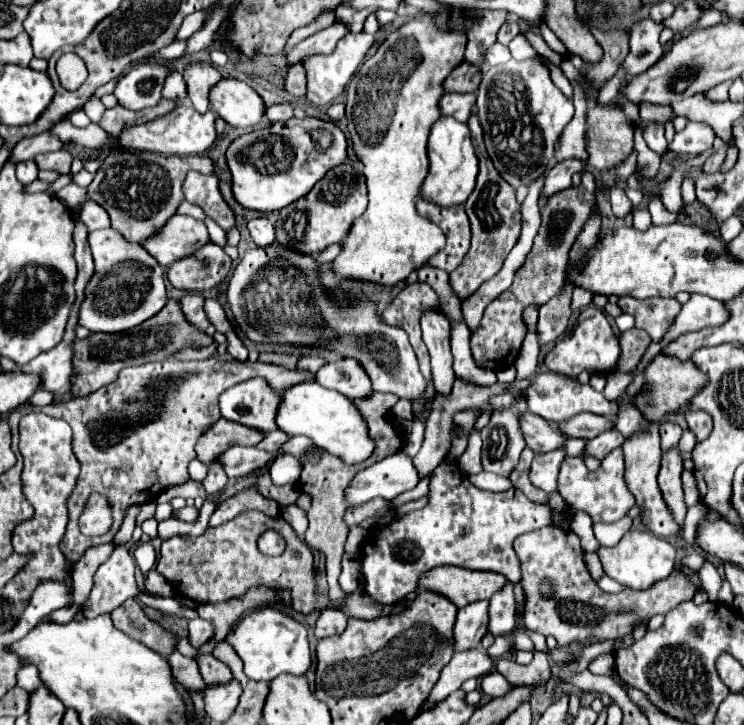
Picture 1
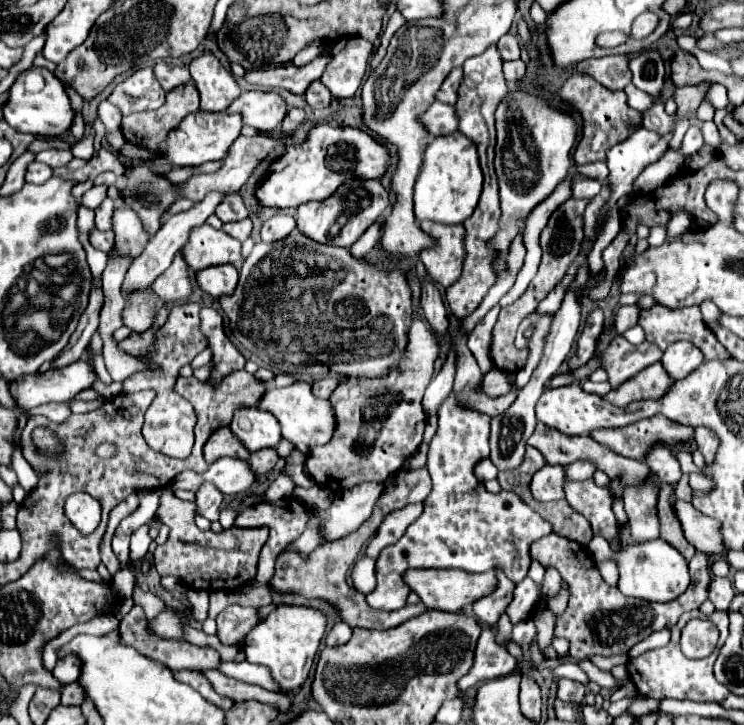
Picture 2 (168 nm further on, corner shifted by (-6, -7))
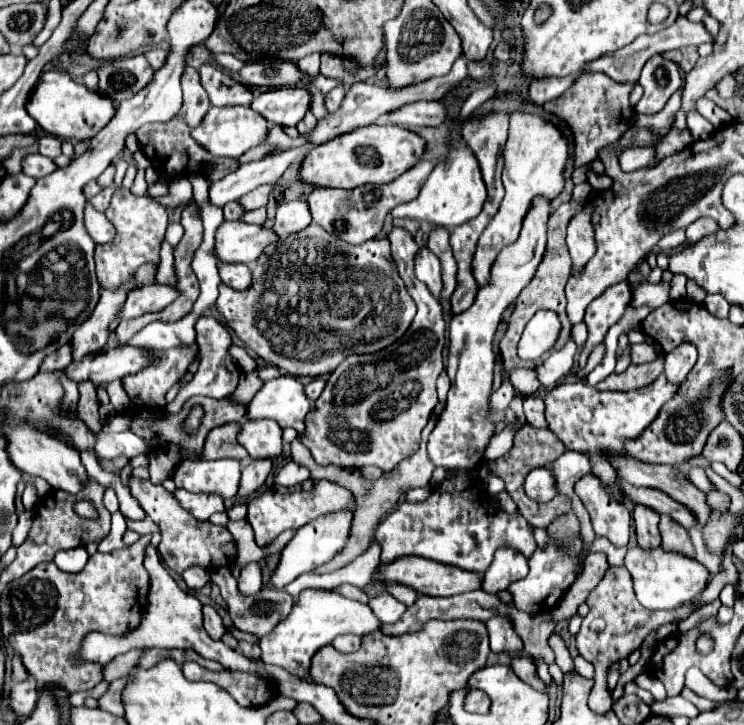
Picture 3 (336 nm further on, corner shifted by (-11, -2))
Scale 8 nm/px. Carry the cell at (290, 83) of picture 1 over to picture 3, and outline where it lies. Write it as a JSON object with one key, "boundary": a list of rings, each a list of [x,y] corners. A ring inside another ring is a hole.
{"boundary":[[[339,86],[339,88],[333,88],[331,92],[325,94],[325,106],[329,112],[335,112],[343,100],[343,94],[345,94],[345,88]]]}

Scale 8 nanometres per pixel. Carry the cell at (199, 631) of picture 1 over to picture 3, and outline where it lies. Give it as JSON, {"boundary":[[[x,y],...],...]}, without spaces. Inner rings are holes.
{"boundary":[[[219,568],[219,570],[211,572],[211,582],[219,586],[223,600],[227,602],[227,610],[229,610],[231,622],[233,622],[233,626],[235,626],[237,630],[241,630],[241,632],[247,632],[247,634],[253,634],[253,636],[261,638],[261,636],[265,636],[267,632],[271,632],[271,630],[275,628],[275,624],[291,612],[293,598],[291,598],[285,590],[265,590],[265,592],[257,592],[257,594],[245,596],[245,594],[239,592],[237,582],[235,582],[235,578],[231,576],[231,570],[229,570],[229,568]]]}

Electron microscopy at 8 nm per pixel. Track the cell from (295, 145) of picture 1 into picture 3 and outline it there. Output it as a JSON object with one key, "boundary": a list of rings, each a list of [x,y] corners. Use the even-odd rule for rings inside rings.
{"boundary":[[[371,124],[371,126],[361,126],[359,130],[351,130],[347,134],[341,134],[339,138],[333,138],[331,142],[319,144],[315,146],[307,158],[301,162],[299,168],[299,182],[303,184],[311,184],[313,188],[319,186],[331,186],[331,188],[355,188],[355,186],[363,186],[363,184],[387,184],[391,180],[395,180],[397,176],[401,176],[405,170],[413,168],[419,160],[419,156],[423,154],[425,148],[425,140],[419,138],[417,134],[395,126],[395,124]]]}

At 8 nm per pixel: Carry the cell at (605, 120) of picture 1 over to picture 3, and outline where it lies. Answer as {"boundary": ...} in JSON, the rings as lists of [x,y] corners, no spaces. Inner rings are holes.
{"boundary":[[[593,72],[577,78],[565,94],[543,106],[549,114],[563,118],[571,126],[575,136],[575,166],[591,164],[603,146],[615,144],[635,124],[635,108],[629,102],[631,90],[631,84],[619,84],[601,72]]]}

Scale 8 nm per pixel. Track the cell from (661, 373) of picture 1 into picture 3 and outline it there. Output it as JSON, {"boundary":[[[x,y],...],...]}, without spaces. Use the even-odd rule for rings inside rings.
{"boundary":[[[655,360],[649,364],[631,364],[623,374],[611,374],[603,382],[597,384],[597,390],[615,390],[615,392],[629,392],[649,386],[655,378],[663,372],[663,360]]]}

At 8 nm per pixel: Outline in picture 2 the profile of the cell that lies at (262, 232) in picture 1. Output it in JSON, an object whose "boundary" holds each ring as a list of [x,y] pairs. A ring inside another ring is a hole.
{"boundary":[[[278,213],[272,219],[268,219],[262,227],[262,241],[266,243],[274,243],[278,239],[284,239],[286,235],[290,235],[296,229],[296,219],[292,215],[286,213]]]}

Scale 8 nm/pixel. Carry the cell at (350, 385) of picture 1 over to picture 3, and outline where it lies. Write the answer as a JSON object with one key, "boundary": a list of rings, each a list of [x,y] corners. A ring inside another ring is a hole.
{"boundary":[[[315,378],[315,380],[311,380],[311,382],[305,386],[305,394],[315,402],[315,400],[321,396],[323,388],[325,388],[325,380],[323,380],[323,378]]]}

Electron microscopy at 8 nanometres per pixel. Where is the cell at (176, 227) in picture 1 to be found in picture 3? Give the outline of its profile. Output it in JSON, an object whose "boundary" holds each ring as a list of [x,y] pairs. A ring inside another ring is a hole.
{"boundary":[[[223,222],[215,232],[215,258],[221,262],[253,264],[277,236],[271,230],[245,222]]]}

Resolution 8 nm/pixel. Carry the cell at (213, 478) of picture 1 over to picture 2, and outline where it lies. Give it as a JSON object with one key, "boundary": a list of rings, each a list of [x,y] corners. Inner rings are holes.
{"boundary":[[[206,483],[206,487],[200,487],[196,491],[196,501],[194,501],[196,503],[196,513],[206,517],[208,521],[218,521],[222,501],[224,501],[224,497],[218,495],[218,491],[214,491],[214,487],[210,487]]]}

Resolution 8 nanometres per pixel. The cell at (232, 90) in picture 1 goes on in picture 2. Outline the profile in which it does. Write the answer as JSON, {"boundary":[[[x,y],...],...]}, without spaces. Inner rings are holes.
{"boundary":[[[246,91],[230,107],[230,113],[242,115],[244,125],[252,125],[260,131],[270,131],[282,125],[286,117],[286,101],[278,93]]]}

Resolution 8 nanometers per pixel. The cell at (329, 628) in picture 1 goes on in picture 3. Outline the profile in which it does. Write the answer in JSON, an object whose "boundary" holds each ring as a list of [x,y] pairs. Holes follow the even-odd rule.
{"boundary":[[[343,634],[343,636],[339,636],[339,638],[335,638],[333,640],[333,646],[339,650],[339,652],[353,652],[353,650],[357,650],[358,646],[355,645],[355,636],[347,636],[347,634]]]}

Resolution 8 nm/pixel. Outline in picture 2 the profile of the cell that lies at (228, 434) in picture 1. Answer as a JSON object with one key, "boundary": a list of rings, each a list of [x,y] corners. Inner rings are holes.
{"boundary":[[[220,427],[216,429],[210,439],[204,445],[204,459],[206,463],[214,463],[220,457],[236,457],[236,459],[248,459],[250,451],[246,451],[238,439],[234,439],[232,431],[228,431],[228,427]]]}

